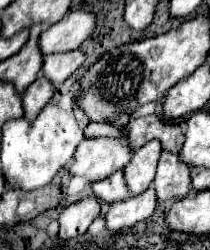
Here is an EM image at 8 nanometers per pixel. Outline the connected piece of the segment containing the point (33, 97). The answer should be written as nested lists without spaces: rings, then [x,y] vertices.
[[[42,72],[38,74],[38,78],[28,86],[28,90],[22,94],[22,104],[24,104],[24,116],[26,118],[36,118],[38,112],[50,102],[54,94],[54,86],[52,82],[48,82]]]

